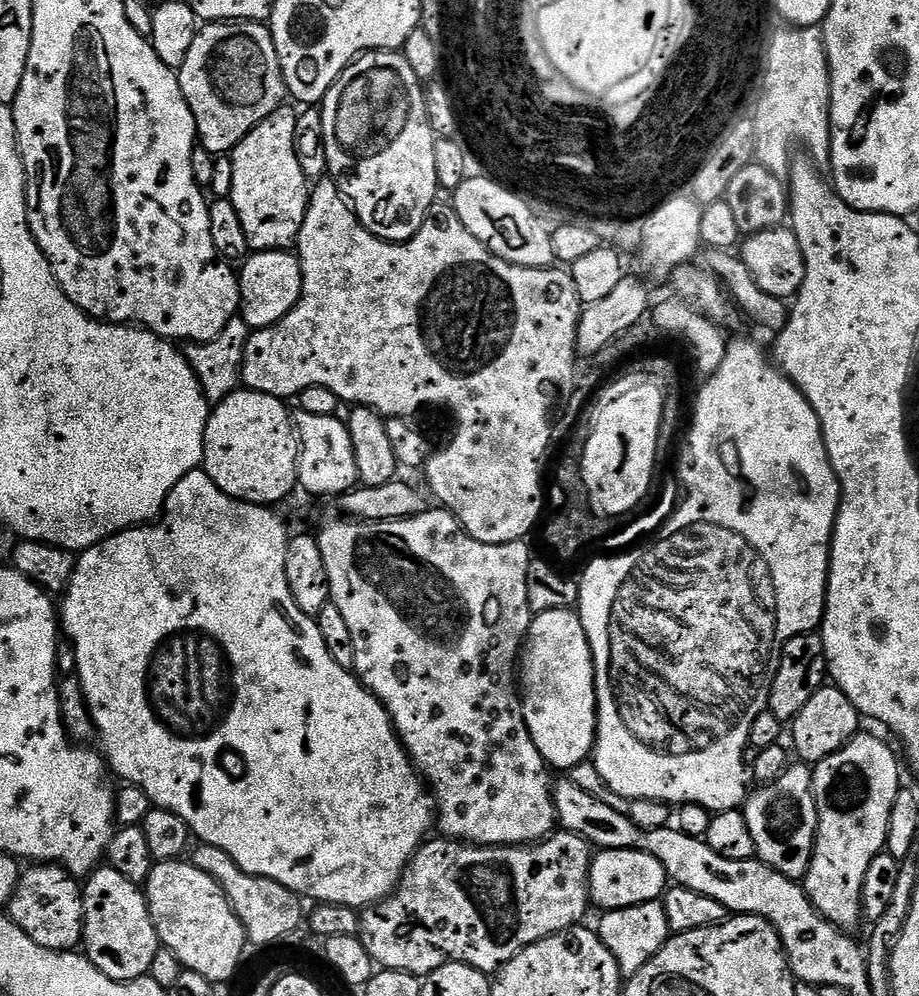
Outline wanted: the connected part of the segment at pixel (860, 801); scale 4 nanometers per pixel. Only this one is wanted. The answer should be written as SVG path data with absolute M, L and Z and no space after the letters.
M857 734L840 752L830 754L820 764L815 765L812 773L812 792L816 796L818 826L816 827L816 849L812 852L810 870L805 874L802 887L808 893L810 902L820 915L841 930L852 930L856 923L861 923L862 886L866 882L866 870L870 862L885 851L890 826L890 810L894 798L900 793L900 764L888 744L883 744L876 736Z

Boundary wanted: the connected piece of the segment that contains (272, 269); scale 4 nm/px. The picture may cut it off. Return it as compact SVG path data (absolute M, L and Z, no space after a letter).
M292 250L252 252L238 268L240 281L240 310L252 330L270 328L278 323L300 300L302 294L302 266L300 257Z

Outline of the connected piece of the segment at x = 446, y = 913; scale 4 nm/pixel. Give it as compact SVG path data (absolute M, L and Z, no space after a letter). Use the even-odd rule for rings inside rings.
M563 830L553 831L552 835L544 837L543 840L531 846L485 846L483 844L469 844L463 840L454 840L451 838L439 838L440 840L425 839L420 845L418 851L412 855L406 869L406 879L402 886L397 887L392 895L387 896L378 904L371 905L360 912L360 940L366 946L370 954L373 965L384 966L388 960L388 955L396 956L399 952L408 952L413 948L420 952L421 960L416 960L412 965L407 965L407 972L411 976L423 978L430 975L434 970L438 970L447 961L449 964L469 964L479 972L485 974L495 974L500 971L504 965L514 959L522 949L538 942L547 936L553 936L559 932L564 932L567 928L579 925L580 920L590 909L590 897L588 895L588 866L592 863L594 855L593 849L587 840L576 836L572 832ZM444 948L444 957L436 956Z

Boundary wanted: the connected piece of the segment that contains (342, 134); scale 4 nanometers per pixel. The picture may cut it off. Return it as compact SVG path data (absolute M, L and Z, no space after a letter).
M396 50L366 52L362 56L357 56L348 65L348 69L336 79L334 86L330 86L330 90L323 98L319 114L324 127L324 153L328 163L327 175L338 186L344 199L355 208L356 217L360 220L362 227L367 232L373 232L379 240L391 240L393 244L402 244L411 240L414 234L418 234L418 230L424 224L424 217L432 211L438 200L436 197L436 192L438 193L438 170L434 170L434 150L438 137L432 129L432 123L426 110L424 84L418 78L418 74L414 74L414 70L410 70L410 62L406 62L404 55Z

